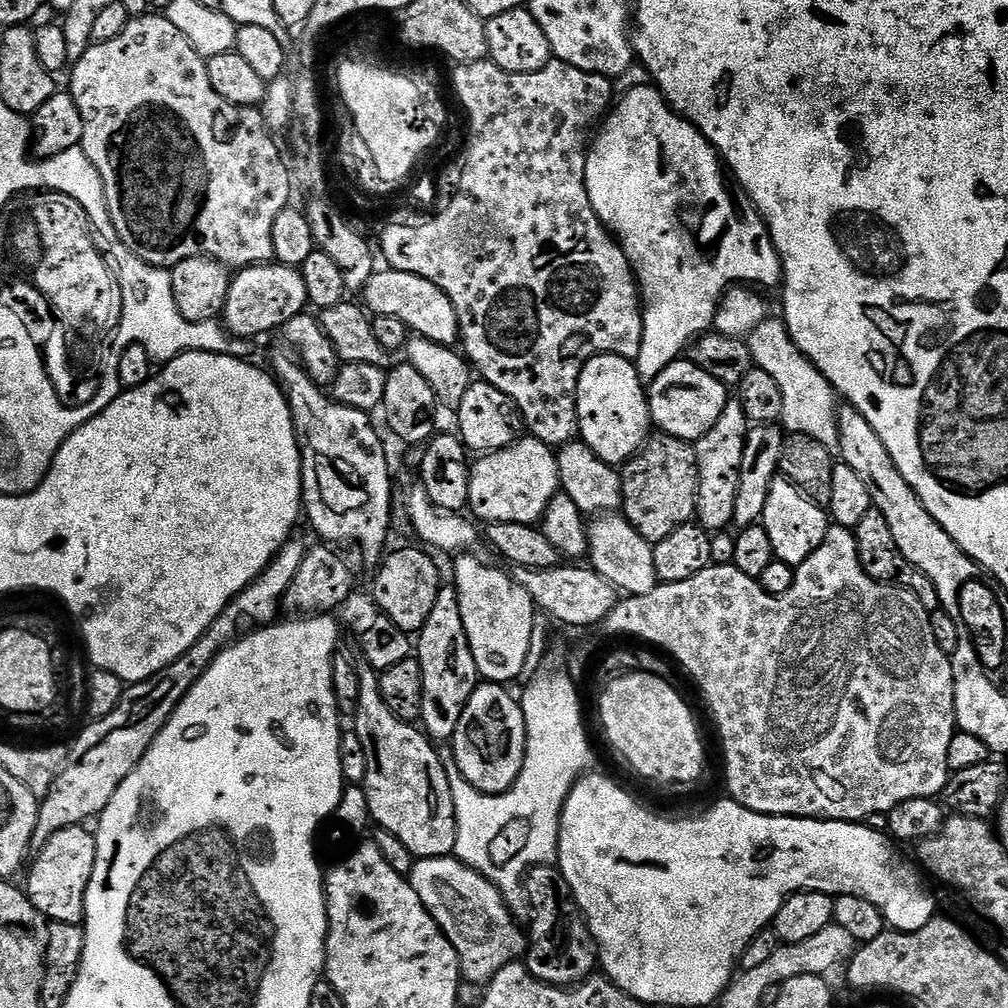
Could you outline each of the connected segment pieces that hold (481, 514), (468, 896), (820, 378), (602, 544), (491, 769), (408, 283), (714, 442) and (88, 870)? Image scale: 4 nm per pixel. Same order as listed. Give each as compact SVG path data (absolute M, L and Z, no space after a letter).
M517 439L508 448L481 455L477 459L480 461L471 465L468 508L477 521L484 520L485 525L498 522L539 525L550 498L561 491L556 452L538 439L524 439Z
M452 856L417 859L410 875L412 888L422 898L422 906L434 918L434 922L442 929L444 936L454 946L460 959L461 977L469 985L484 986L502 970L502 966L513 963L522 952L522 932L516 929L512 922L513 913L510 911L504 896L482 874L478 874L470 866Z
M783 319L763 320L746 339L753 365L766 370L766 374L770 374L770 378L778 382L778 390L782 390L782 414L779 423L789 433L806 434L806 438L814 438L814 442L822 442L822 446L826 446L828 452L839 453L840 439L836 417L838 393L832 387L832 383L798 350L795 342L790 338Z
M600 514L595 517L596 520L587 525L588 529L588 556L590 557L590 567L594 569L602 578L606 578L606 582L610 582L616 587L617 593L627 594L628 596L645 596L650 594L650 590L654 590L658 583L656 579L656 571L654 570L654 554L652 553L653 545L646 542L646 538L642 538L642 534L638 534L638 530L634 530L634 526L630 526L630 522L625 520L620 514Z
M491 682L481 683L470 694L466 702L466 710L462 710L462 718L458 718L458 730L454 730L450 747L458 770L479 792L485 792L491 796L497 796L504 792L518 778L522 770L522 762L526 754L526 722L524 721L524 711L520 709L519 699L508 693L507 687Z
M376 270L366 282L362 291L362 304L373 317L389 316L398 318L417 336L424 336L439 344L449 346L457 343L460 327L456 311L446 294L434 286L434 282L426 282L426 278L415 276L409 272L393 272Z
M729 399L727 406L718 414L718 422L702 439L695 441L698 490L696 491L695 519L705 532L725 531L734 518L734 502L738 496L742 450L750 431L750 422L742 410L739 399Z
M83 826L58 830L35 853L28 872L26 891L30 903L44 915L44 919L57 924L83 925L86 910L86 890L94 874L96 838Z

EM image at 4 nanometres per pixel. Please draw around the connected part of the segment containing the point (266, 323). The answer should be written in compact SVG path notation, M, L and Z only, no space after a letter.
M269 262L241 268L229 279L226 302L222 309L222 324L231 335L257 338L267 332L283 329L290 318L301 315L309 307L306 284L299 268Z

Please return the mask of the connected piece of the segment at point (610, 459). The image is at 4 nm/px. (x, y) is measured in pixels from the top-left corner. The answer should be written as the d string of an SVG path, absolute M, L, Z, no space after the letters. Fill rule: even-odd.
M591 356L584 363L576 383L576 421L580 423L579 439L607 464L623 466L644 447L650 436L648 428L653 427L652 415L648 409L645 381L640 379L633 361L621 356Z

